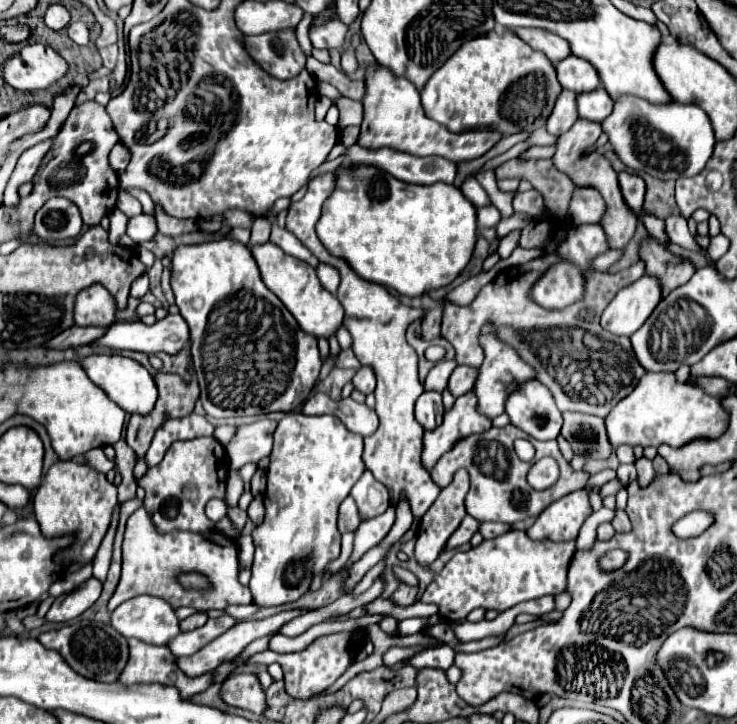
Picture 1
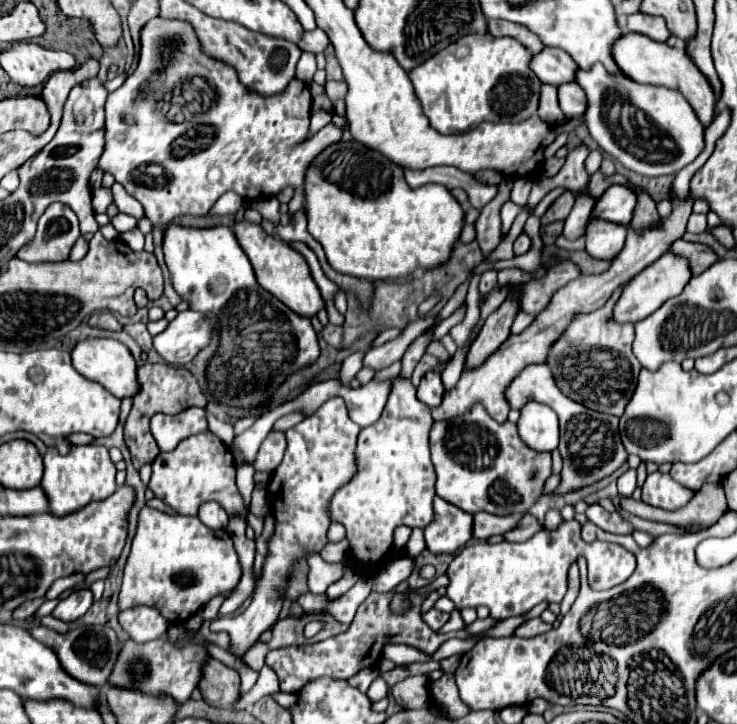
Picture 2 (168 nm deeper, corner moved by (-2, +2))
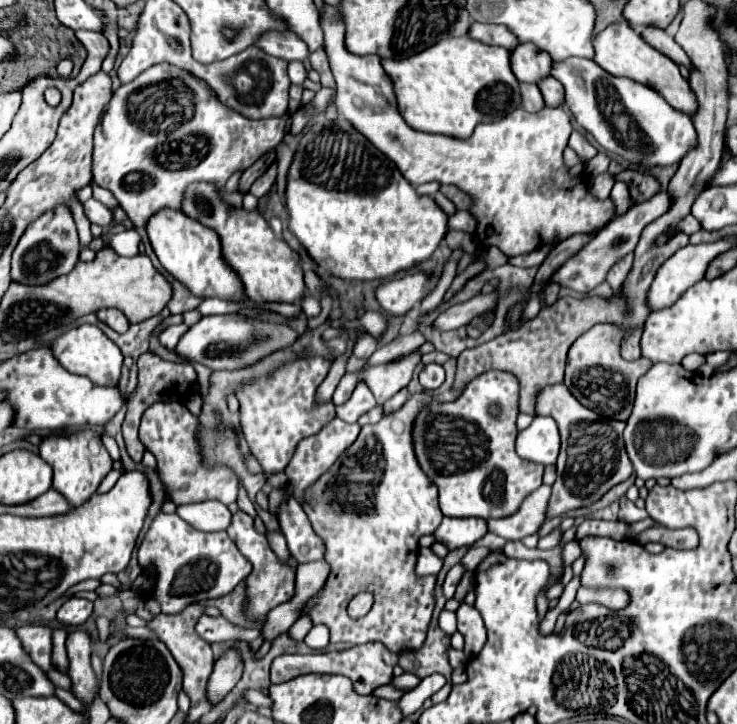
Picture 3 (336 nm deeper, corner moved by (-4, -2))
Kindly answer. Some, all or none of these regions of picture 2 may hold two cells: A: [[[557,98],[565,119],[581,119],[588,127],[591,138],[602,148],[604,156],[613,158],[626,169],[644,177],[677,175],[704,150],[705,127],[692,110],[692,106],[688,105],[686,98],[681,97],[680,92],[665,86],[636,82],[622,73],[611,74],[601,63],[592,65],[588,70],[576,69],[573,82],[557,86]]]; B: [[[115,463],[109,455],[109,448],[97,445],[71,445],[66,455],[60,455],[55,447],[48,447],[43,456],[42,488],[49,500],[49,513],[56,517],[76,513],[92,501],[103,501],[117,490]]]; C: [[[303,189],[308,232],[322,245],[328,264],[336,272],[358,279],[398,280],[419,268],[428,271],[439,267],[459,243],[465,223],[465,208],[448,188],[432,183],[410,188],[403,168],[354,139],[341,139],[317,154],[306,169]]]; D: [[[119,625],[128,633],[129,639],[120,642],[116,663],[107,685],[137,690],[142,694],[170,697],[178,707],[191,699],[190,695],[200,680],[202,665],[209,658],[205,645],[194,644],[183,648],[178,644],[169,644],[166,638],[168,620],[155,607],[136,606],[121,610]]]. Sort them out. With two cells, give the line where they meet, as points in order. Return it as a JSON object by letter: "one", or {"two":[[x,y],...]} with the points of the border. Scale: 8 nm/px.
{"A":{"two":[[573,82],[585,95],[584,111],[581,119]]},"B":"one","C":"one","D":{"two":[[165,636],[159,636],[156,639],[143,642],[129,639]]}}

